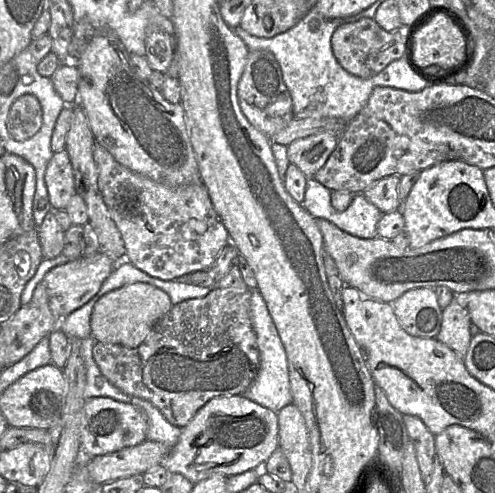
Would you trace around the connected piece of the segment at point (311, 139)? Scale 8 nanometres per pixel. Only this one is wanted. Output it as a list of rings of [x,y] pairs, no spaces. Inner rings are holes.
[[[326,131],[297,139],[287,146],[288,161],[312,178],[336,148],[339,137],[339,133]]]

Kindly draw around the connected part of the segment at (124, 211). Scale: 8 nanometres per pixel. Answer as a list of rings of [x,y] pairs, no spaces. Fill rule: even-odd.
[[[96,141],[93,158],[99,190],[124,241],[125,260],[162,280],[213,266],[229,234],[201,180],[176,187],[154,181],[121,165]]]

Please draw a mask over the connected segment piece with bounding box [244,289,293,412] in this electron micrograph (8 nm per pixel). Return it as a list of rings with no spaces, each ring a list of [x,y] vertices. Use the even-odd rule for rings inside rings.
[[[252,289],[250,317],[260,354],[260,367],[255,381],[244,393],[244,396],[263,407],[278,412],[293,401],[290,390],[287,356],[265,300],[257,289]]]

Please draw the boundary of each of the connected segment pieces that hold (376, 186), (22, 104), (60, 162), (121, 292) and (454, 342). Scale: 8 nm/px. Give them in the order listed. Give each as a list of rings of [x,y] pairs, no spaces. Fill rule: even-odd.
[[[391,175],[381,178],[366,188],[362,195],[382,214],[399,210],[403,203],[398,196],[400,177]]]
[[[24,94],[12,104],[6,127],[16,141],[24,141],[37,133],[42,125],[42,108],[32,94]]]
[[[65,149],[53,153],[44,178],[52,209],[65,210],[76,193],[73,168]]]
[[[133,283],[108,292],[94,305],[91,316],[91,335],[96,342],[138,347],[153,326],[171,309],[169,296],[148,283]]]
[[[456,296],[442,310],[441,327],[435,338],[464,358],[472,336],[470,316],[462,299],[463,297]]]

